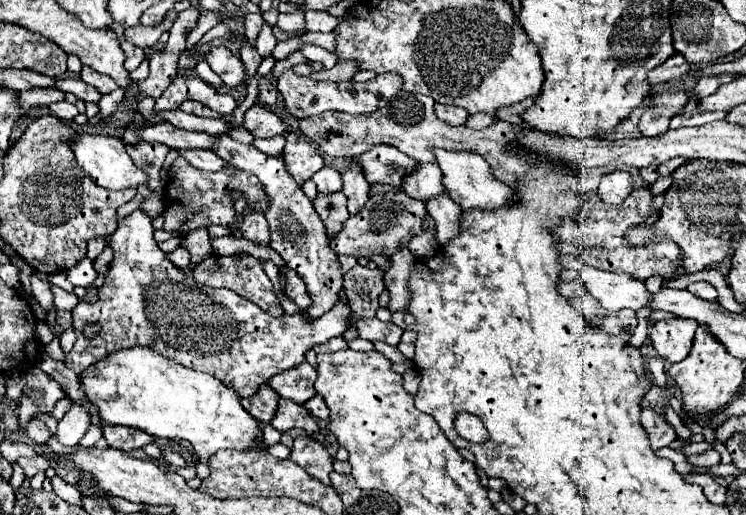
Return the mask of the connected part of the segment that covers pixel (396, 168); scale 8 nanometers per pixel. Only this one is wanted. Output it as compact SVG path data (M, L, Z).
M373 146L369 152L353 158L357 164L363 166L365 180L369 184L389 184L399 186L407 174L417 168L417 162L407 154L401 154L393 146Z

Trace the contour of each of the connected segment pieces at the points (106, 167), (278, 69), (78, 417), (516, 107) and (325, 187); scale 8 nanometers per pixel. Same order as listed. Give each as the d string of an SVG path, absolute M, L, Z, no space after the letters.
M77 132L67 142L67 146L73 150L77 164L89 174L97 186L103 186L109 190L125 190L125 188L137 188L137 184L147 182L147 174L133 164L133 160L125 152L125 146L115 136Z
M291 52L283 62L279 62L279 66L275 66L273 70L275 70L275 76L279 76L283 70L287 70L287 68L293 68L293 66L297 66L297 64L311 64L301 52Z
M73 404L71 410L63 416L63 420L59 420L59 426L57 426L57 434L55 438L63 444L63 446L75 446L83 434L87 432L89 428L89 414L87 410L81 406L81 404Z
M527 98L527 100L523 100L523 102L519 102L519 104L513 104L513 106L509 106L509 108L497 108L497 118L499 120L505 120L505 122L509 122L509 124L517 124L517 126L521 126L521 114L525 112L525 108L529 108L533 104L533 98Z
M323 166L321 170L317 170L311 180L317 184L319 192L339 192L343 182L341 182L341 174L335 168Z

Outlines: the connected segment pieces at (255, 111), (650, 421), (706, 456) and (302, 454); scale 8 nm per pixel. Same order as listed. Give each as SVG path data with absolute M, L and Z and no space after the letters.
M253 104L243 118L243 126L255 136L255 138L273 138L277 134L287 132L287 124L271 110Z
M643 408L641 426L645 428L645 432L649 436L649 442L651 442L653 450L669 446L677 438L675 428L661 414L657 414L653 408Z
M711 448L711 450L703 452L703 454L691 454L691 456L687 456L687 460L693 466L715 466L715 464L721 462L721 456L719 456L717 450Z
M309 436L295 438L289 460L299 464L301 468L305 468L307 474L315 476L323 484L331 484L329 474L333 470L333 458L317 440L313 440Z

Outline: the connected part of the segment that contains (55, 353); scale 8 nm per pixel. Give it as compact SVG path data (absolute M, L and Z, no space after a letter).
M54 338L49 344L44 347L45 352L54 360L64 362L65 353L63 352L59 338Z

